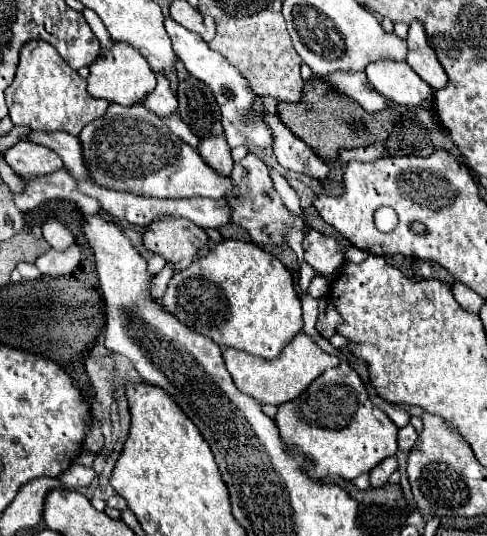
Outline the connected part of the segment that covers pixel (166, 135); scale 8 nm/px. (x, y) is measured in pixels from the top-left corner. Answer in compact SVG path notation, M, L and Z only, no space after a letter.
M109 105L101 119L81 129L79 141L89 177L103 189L165 199L223 199L227 189L231 189L231 181L227 181L227 177L219 177L219 173L211 171L211 167L201 161L193 147L175 137L167 125L159 117L153 117L153 113L147 113L143 105L133 105L131 109Z

